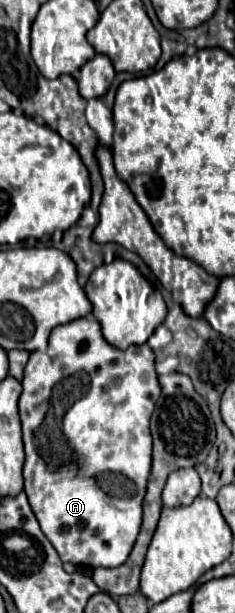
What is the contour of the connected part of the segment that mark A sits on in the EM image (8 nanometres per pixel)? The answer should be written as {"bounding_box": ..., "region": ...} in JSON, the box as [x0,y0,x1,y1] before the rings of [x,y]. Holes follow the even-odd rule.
{"bounding_box":[19,318,161,568],"region":[[[79,318],[73,320],[69,324],[57,326],[51,336],[49,336],[49,346],[45,352],[31,352],[29,364],[25,366],[25,378],[23,378],[23,394],[19,398],[19,412],[21,412],[21,424],[23,424],[23,444],[25,444],[25,468],[23,468],[23,476],[25,476],[25,494],[29,498],[31,510],[43,530],[43,534],[47,536],[47,540],[53,544],[53,548],[57,550],[59,558],[63,562],[73,562],[79,566],[89,566],[89,568],[117,568],[121,566],[135,540],[137,534],[141,530],[141,516],[143,516],[143,498],[147,492],[147,478],[151,472],[151,432],[149,432],[149,420],[155,408],[155,402],[161,396],[161,386],[157,380],[157,372],[155,372],[155,354],[153,350],[143,344],[143,346],[129,346],[127,352],[113,348],[111,344],[107,344],[107,340],[101,334],[101,326],[97,324],[97,320],[93,318]],[[71,380],[71,386],[61,386],[61,382]]]}

